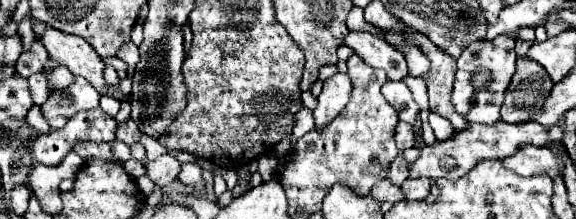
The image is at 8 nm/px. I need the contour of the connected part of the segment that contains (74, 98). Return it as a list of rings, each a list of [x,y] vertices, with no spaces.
[[[75,77],[73,85],[69,85],[63,91],[51,93],[49,99],[45,101],[45,105],[41,105],[41,111],[43,111],[43,117],[47,119],[47,123],[51,125],[51,129],[57,131],[75,113],[99,107],[99,99],[101,99],[101,93],[91,83],[87,83],[87,79]]]

